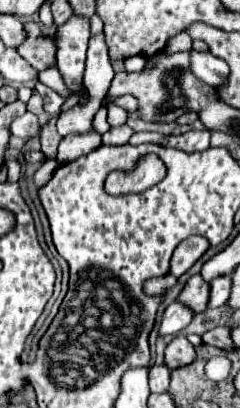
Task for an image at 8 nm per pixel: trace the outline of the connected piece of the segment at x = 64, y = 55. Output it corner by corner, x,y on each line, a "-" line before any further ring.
70,16
70,20
58,28
56,66
70,92
78,92
80,88
88,38
90,38
90,24
80,16

